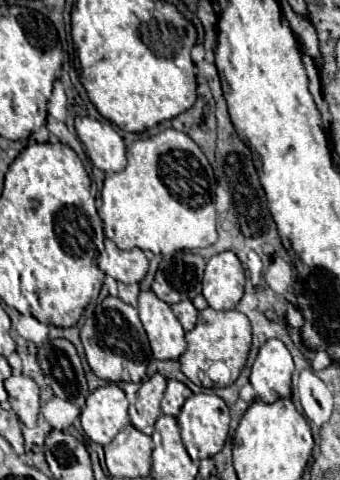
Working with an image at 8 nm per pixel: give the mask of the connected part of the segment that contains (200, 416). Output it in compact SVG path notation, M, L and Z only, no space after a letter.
M196 393L184 403L178 417L178 427L188 455L194 463L200 463L206 457L214 457L224 447L230 429L230 413L226 403L216 393Z

